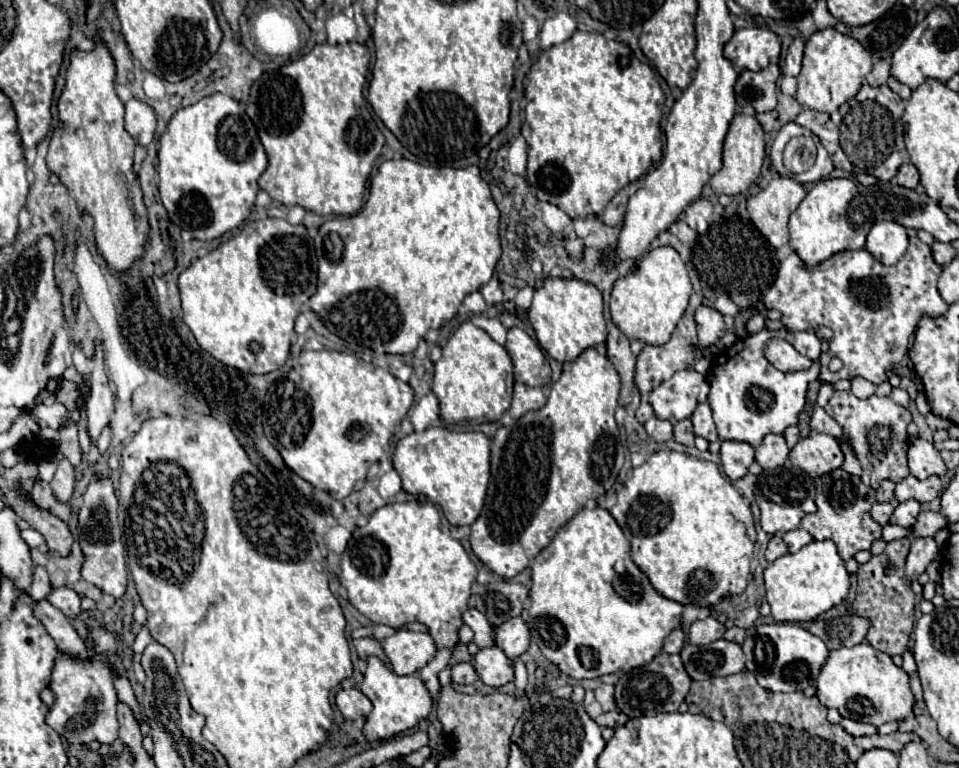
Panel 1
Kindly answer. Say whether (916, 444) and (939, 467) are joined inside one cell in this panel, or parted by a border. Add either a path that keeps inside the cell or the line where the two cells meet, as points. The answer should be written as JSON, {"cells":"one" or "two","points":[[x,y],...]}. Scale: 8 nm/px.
{"cells":"one","points":[[925,458]]}

